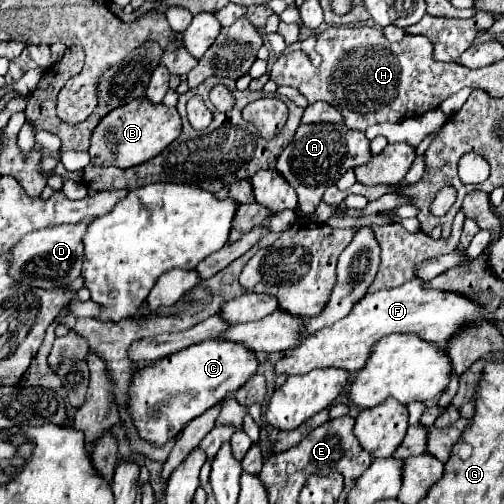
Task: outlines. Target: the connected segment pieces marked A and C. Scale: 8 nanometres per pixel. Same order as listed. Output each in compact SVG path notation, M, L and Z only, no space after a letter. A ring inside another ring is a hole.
M312 123L298 127L294 139L278 157L276 169L298 195L296 211L310 217L320 205L326 187L334 185L348 169L364 165L370 157L370 141L362 131L350 131L338 123Z
M214 339L196 343L188 349L182 349L152 365L138 369L134 373L130 389L128 389L128 411L130 411L132 423L138 431L138 437L156 447L162 447L164 443L174 439L194 417L202 415L206 409L224 401L224 397L232 397L256 373L256 369L258 369L256 355L252 351L248 351L242 343L214 341Z

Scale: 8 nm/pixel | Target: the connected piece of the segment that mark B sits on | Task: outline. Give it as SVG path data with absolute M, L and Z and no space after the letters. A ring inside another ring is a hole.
M134 99L114 111L110 111L92 133L90 159L100 167L120 167L128 169L138 163L144 163L158 153L162 153L182 131L180 115L174 107L152 105L148 99Z

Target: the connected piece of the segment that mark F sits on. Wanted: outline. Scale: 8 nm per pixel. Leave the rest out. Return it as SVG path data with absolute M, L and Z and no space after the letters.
M412 279L394 289L382 289L382 291L364 295L344 319L306 337L298 349L282 357L274 365L274 373L304 375L316 367L338 367L352 373L364 367L372 345L384 335L416 333L426 341L434 341L436 345L446 345L446 341L452 335L464 329L464 321L468 317L486 317L486 315L488 315L488 309L484 305L478 305L458 293L430 291L422 281Z

